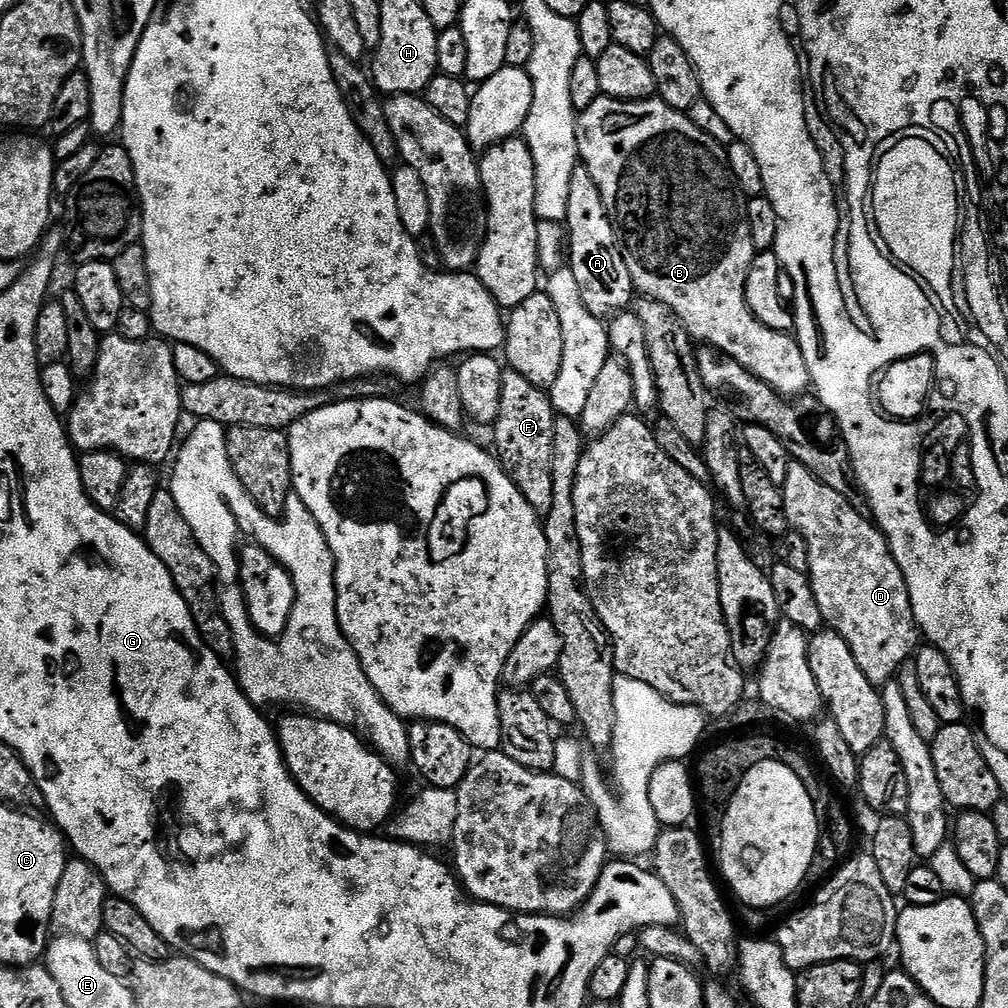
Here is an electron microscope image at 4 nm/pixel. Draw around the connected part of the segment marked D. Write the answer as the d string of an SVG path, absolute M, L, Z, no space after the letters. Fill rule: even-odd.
M792 463L782 491L784 512L789 525L804 536L809 546L812 589L818 598L818 606L822 606L825 621L848 643L854 660L872 684L887 686L893 683L902 665L913 659L921 643L922 633L919 624L916 623L906 578L892 556L887 538L867 515L864 517L860 513L861 509L857 505L842 498L838 490L830 490L830 486L823 484L806 466Z

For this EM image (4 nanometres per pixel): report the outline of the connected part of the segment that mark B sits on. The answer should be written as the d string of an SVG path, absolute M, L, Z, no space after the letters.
M602 94L590 107L579 113L578 132L580 135L580 158L583 167L587 168L594 178L605 204L608 205L615 223L618 225L623 247L626 249L627 255L631 257L628 261L628 268L632 272L632 283L635 291L641 297L657 300L666 306L670 306L670 310L674 310L674 314L688 328L693 341L709 348L722 350L730 358L734 358L734 362L746 366L746 370L750 370L750 374L762 378L762 382L766 382L781 396L795 398L805 395L809 391L812 378L806 364L805 349L802 347L801 341L799 344L794 338L795 335L770 330L770 326L758 322L758 318L752 312L752 305L748 302L748 282L752 274L752 265L755 264L758 253L752 237L752 227L748 221L748 206L745 197L742 195L736 178L732 175L732 168L728 164L727 147L714 138L710 138L710 134L698 130L698 126L694 126L691 115L674 110L666 101L659 98L616 100L612 96Z

